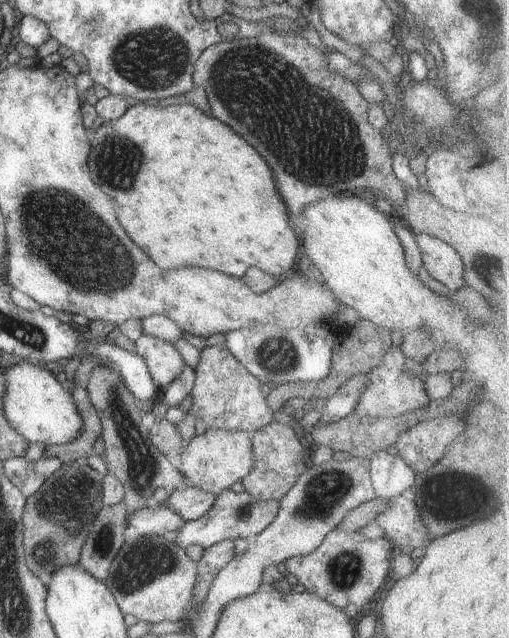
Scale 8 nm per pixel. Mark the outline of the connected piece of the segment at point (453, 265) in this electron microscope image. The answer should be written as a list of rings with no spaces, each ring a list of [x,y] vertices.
[[[425,233],[416,234],[415,240],[422,254],[423,267],[435,280],[451,292],[466,285],[463,279],[464,262],[454,248]]]

